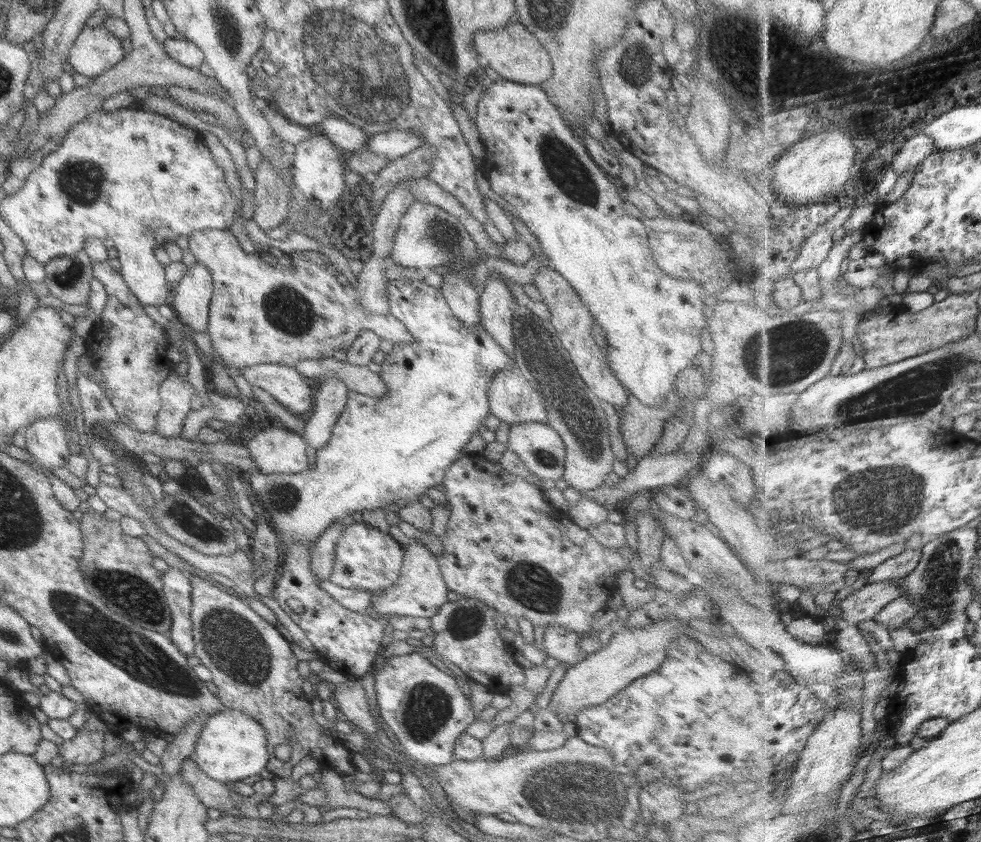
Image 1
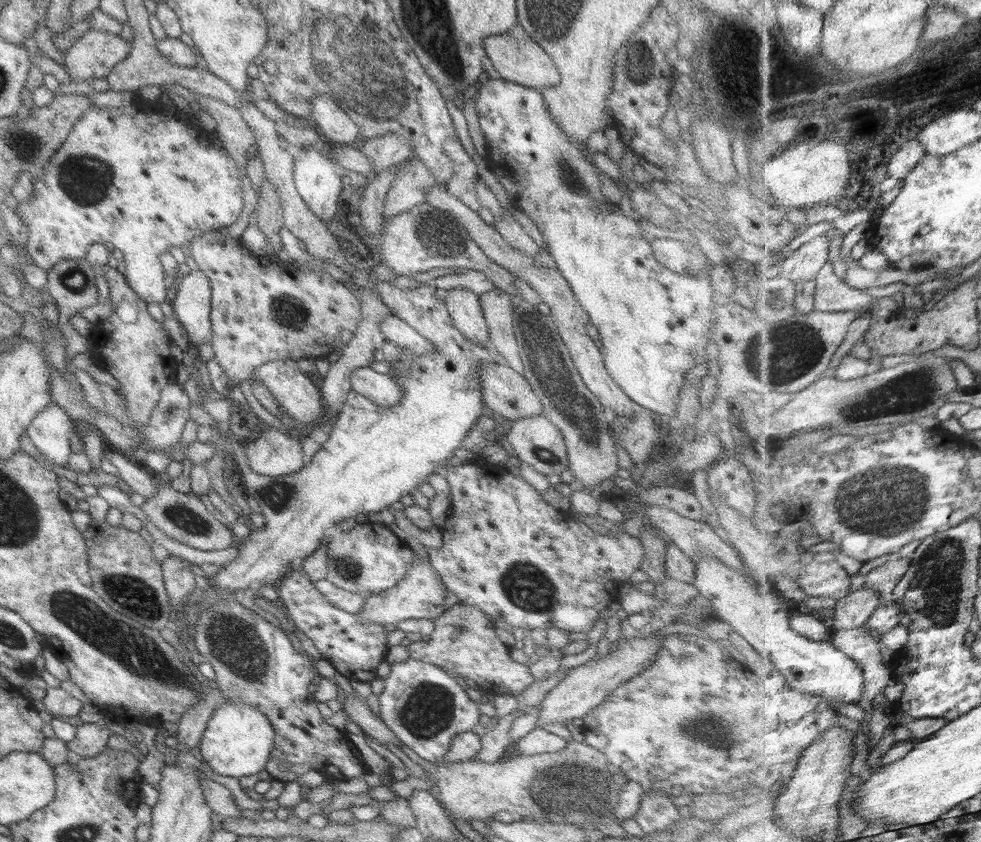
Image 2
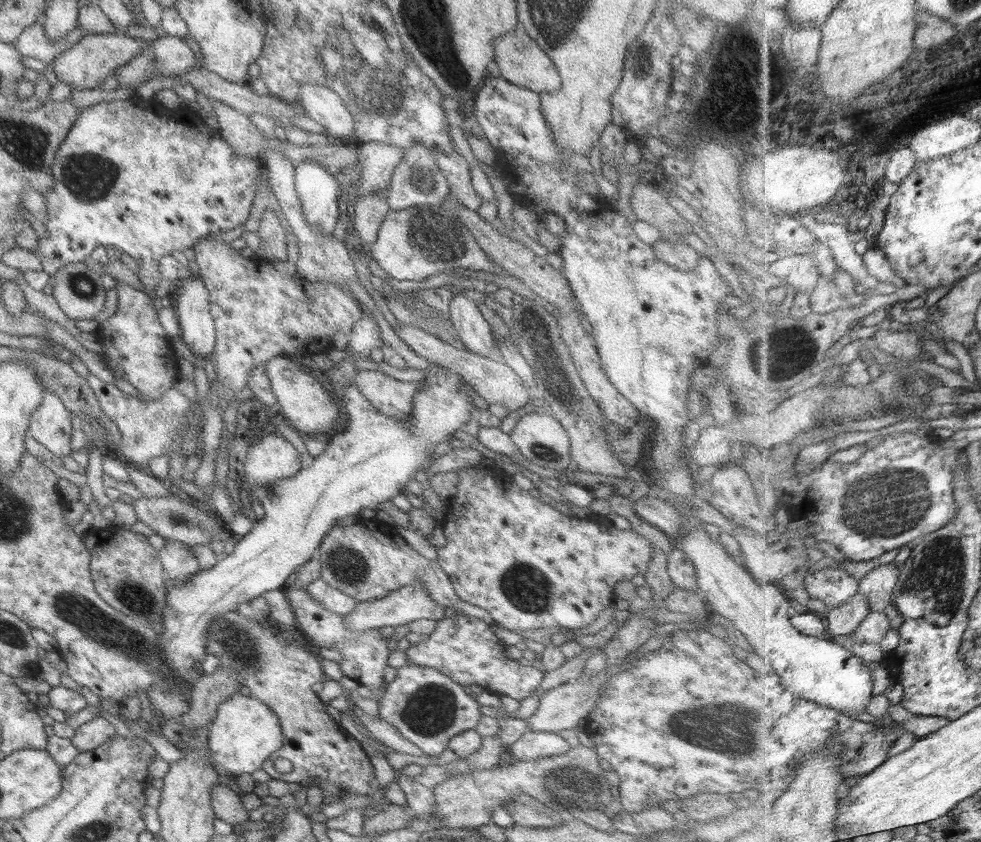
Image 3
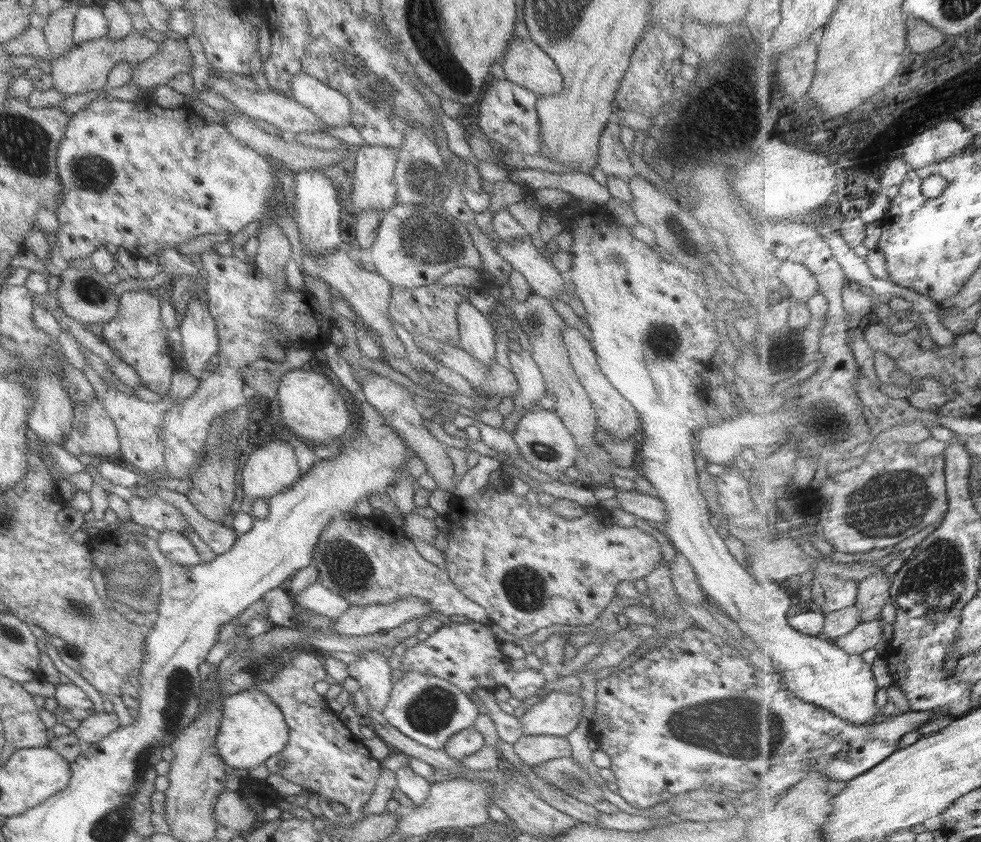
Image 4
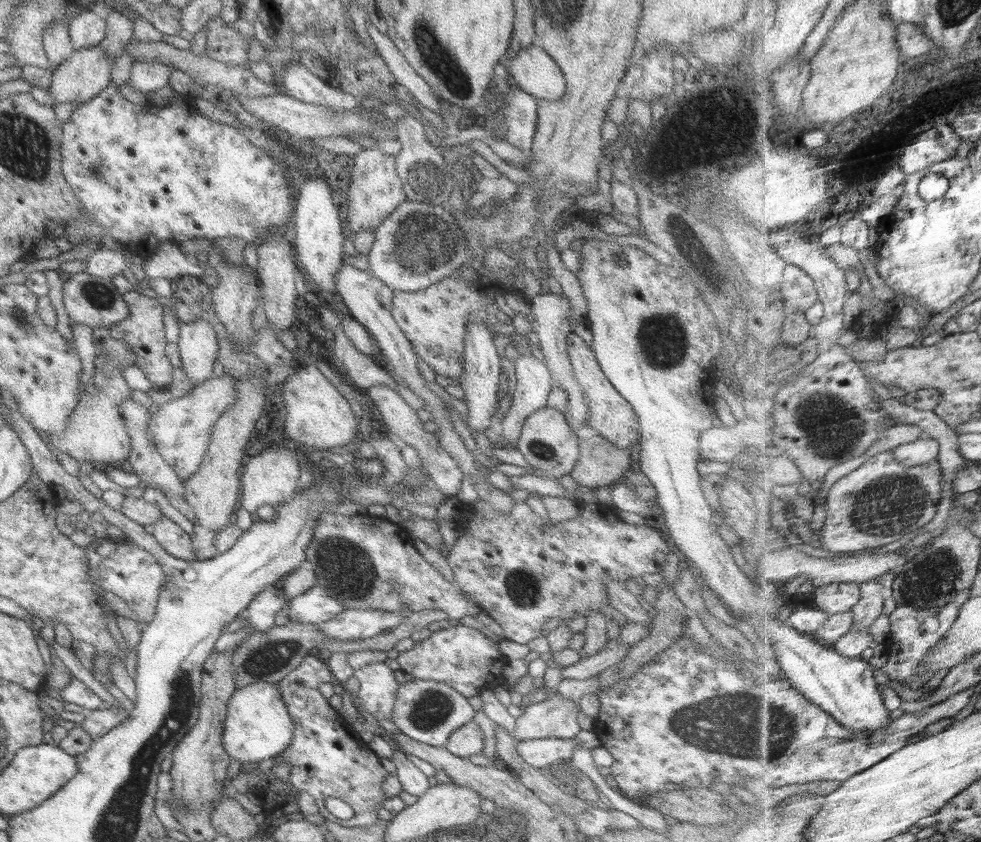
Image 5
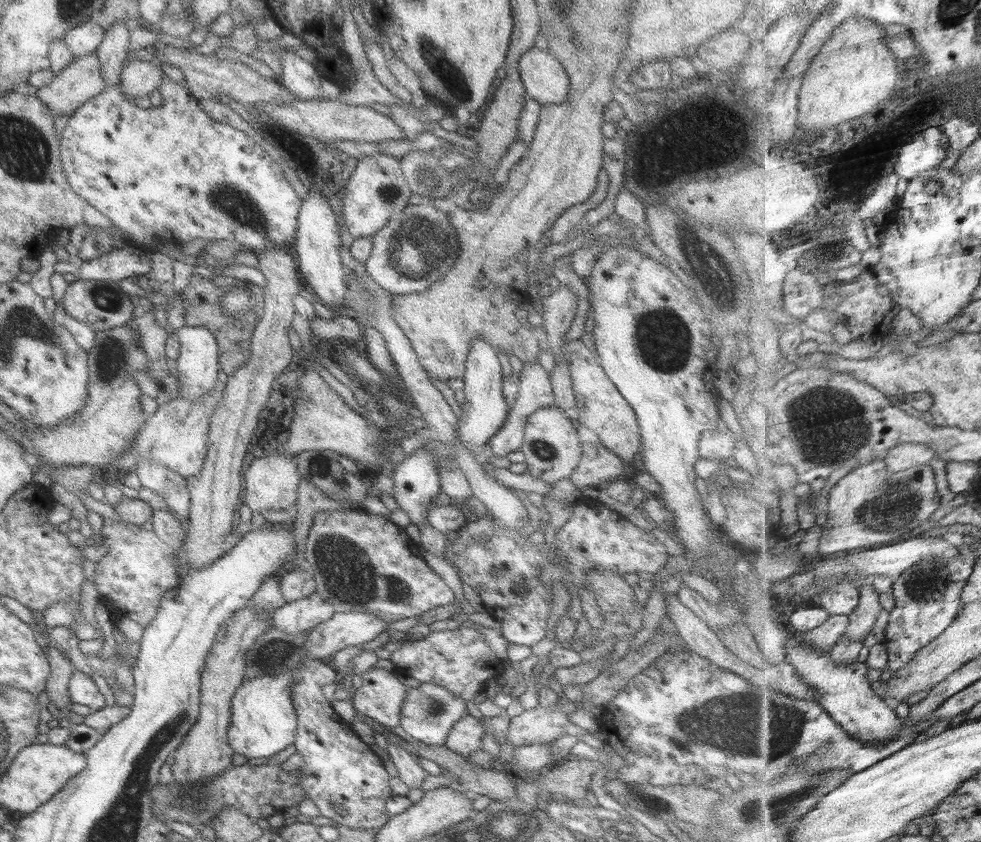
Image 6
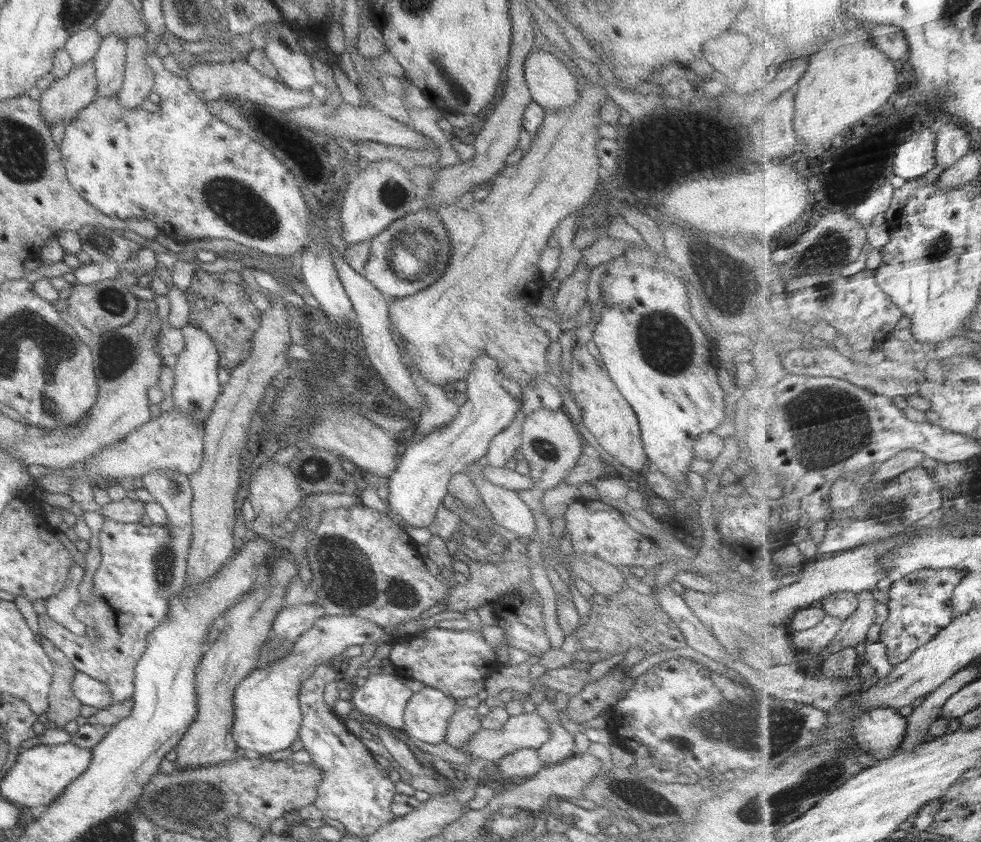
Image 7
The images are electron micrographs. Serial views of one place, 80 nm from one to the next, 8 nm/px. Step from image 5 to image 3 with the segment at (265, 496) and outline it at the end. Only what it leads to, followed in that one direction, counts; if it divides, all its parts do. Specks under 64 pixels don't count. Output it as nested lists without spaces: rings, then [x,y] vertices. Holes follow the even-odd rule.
[[[278,432],[263,435],[247,449],[245,462],[240,467],[242,479],[248,482],[249,486],[267,486],[276,480],[289,478],[300,469],[300,457],[298,455],[291,443],[286,441]]]

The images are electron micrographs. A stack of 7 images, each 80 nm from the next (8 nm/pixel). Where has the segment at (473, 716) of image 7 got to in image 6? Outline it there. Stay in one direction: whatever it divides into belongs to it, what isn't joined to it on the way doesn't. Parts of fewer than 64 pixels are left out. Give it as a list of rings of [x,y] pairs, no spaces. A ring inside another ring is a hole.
[[[463,714],[463,718],[459,718],[451,726],[451,730],[447,732],[442,745],[459,756],[476,755],[480,740],[484,734],[483,726],[480,722],[477,722],[469,714]]]

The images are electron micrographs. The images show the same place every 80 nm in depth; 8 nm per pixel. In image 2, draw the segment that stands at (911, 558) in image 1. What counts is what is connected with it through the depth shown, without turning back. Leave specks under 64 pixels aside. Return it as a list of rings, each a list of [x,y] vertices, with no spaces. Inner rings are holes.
[[[891,558],[887,563],[866,574],[862,588],[877,591],[883,597],[883,604],[889,605],[895,602],[893,597],[895,588],[905,577],[909,566],[911,566],[910,558]]]

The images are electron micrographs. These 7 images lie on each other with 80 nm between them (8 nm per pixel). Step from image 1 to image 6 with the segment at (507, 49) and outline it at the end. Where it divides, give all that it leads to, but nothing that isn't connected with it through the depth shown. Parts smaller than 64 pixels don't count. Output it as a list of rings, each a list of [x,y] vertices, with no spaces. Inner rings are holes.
[[[534,46],[518,58],[521,86],[527,97],[541,105],[559,105],[569,88],[565,69],[549,53]]]

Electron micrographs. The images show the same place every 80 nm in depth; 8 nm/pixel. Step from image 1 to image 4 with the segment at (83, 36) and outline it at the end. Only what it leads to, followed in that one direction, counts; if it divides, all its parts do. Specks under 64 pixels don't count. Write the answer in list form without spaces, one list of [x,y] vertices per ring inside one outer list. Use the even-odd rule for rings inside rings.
[[[132,30],[125,38],[112,40],[106,35],[83,44],[74,44],[65,54],[50,60],[52,88],[63,95],[63,99],[72,94],[97,92],[107,88],[106,78],[109,70],[119,61],[125,60],[131,66],[151,58],[160,50],[160,43]]]

